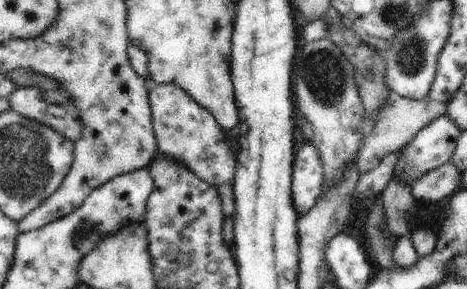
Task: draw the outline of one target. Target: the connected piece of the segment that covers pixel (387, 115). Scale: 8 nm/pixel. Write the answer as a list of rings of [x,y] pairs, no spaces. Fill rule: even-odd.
[[[401,96],[395,101],[385,102],[378,109],[375,126],[366,137],[365,145],[359,150],[356,166],[360,175],[374,170],[388,155],[400,153],[421,129],[447,113],[447,104],[435,100],[412,100]]]

